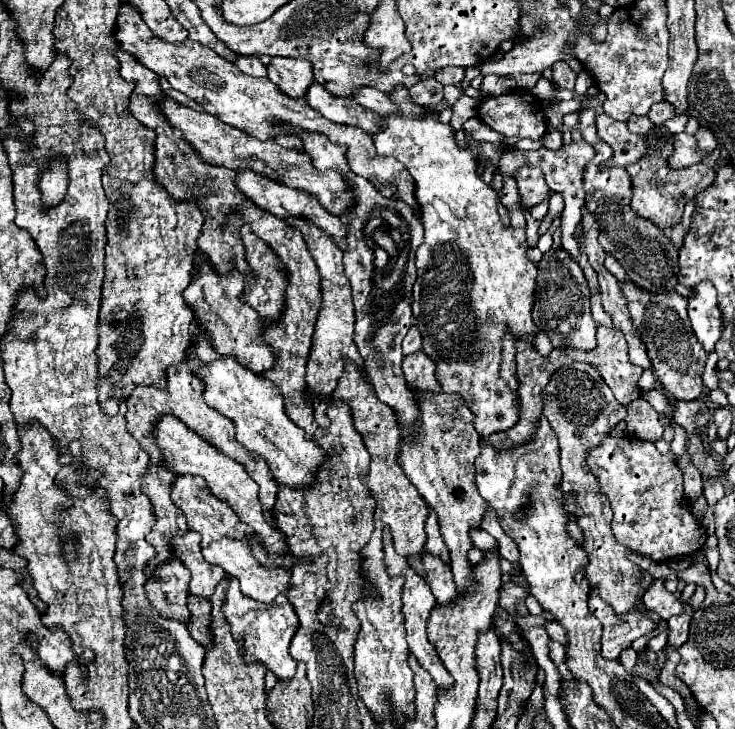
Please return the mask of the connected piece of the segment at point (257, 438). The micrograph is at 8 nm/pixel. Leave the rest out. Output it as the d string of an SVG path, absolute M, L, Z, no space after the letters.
M221 355L217 361L203 363L197 371L199 379L205 383L203 399L235 423L235 439L267 461L277 485L295 487L295 483L315 481L319 469L329 459L329 453L307 439L303 431L291 419L287 419L283 411L283 395L275 383L269 383L265 377L249 371L233 355Z

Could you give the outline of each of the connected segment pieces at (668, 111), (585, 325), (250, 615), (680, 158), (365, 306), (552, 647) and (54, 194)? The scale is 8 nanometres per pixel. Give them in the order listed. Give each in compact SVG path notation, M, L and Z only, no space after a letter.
M659 101L659 103L653 103L653 105L651 105L649 119L651 119L653 123L661 125L661 123L665 123L665 121L671 119L671 117L675 117L675 107L673 107L671 103L667 103L667 101Z
M549 249L549 253L543 255L543 259L537 263L533 321L549 335L553 347L571 347L585 351L595 347L597 323L591 317L589 297L591 293L579 263L565 249Z
M229 575L229 585L223 599L223 615L231 625L233 637L243 643L243 655L249 661L263 661L267 669L271 669L279 679L291 679L295 675L297 661L289 655L289 643L299 627L295 619L295 611L285 595L273 599L273 603L259 603L255 599L247 599L239 591L239 583L233 575Z
M679 133L677 141L675 141L675 151L669 157L669 165L675 169L681 169L681 167L699 163L701 159L703 159L703 155L699 155L699 151L695 149L695 137L687 135L687 133Z
M307 135L307 139L303 139L303 145L305 145L305 151L309 153L311 163L317 171L333 169L333 171L341 173L343 181L347 183L347 187L353 193L353 209L349 213L339 215L339 219L347 229L347 237L345 237L347 247L345 247L345 255L343 255L343 265L345 265L345 275L349 277L351 287L353 287L353 303L355 303L355 315L357 315L355 345L363 357L365 371L375 387L377 397L383 403L387 403L389 407L393 407L395 413L399 415L399 419L403 419L403 423L411 423L411 419L415 419L415 415L419 411L415 411L415 401L411 399L411 391L407 389L407 383L403 379L401 341L411 327L411 287L415 283L415 251L423 243L423 225L415 219L415 213L411 211L411 207L407 207L407 203L383 197L373 187L373 183L355 175L347 167L343 147L339 147L335 143L327 143L327 139L323 139L323 135Z
M549 641L549 657L551 657L551 661L555 663L555 667L557 667L557 671L561 673L561 679L573 679L573 675L567 671L567 667L565 667L565 663L563 663L563 645L561 643L555 643L555 641Z
M63 159L51 161L49 171L43 173L39 181L39 189L43 195L43 203L47 207L53 207L55 201L59 203L59 199L63 199L67 189L67 165L63 163Z

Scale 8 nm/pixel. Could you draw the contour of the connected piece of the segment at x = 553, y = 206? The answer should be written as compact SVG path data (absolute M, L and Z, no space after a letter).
M553 193L551 199L549 199L549 213L545 215L545 219L543 219L541 227L539 227L539 235L543 235L543 233L549 229L551 219L553 219L561 209L563 209L563 195L561 195L561 193Z

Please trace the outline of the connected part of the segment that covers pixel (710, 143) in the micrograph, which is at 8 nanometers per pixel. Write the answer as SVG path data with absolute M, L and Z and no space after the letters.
M703 127L697 131L695 137L697 137L697 147L699 147L699 151L705 153L705 155L709 155L709 153L717 147L715 137L711 135L711 131L707 131L707 129L703 129Z

